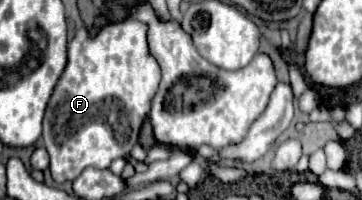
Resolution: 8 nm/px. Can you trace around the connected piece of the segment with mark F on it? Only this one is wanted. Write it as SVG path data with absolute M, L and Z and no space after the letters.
M128 18L128 20L122 20L122 22L106 24L96 36L86 36L86 30L78 30L78 32L74 34L74 38L68 42L68 62L66 62L66 70L62 72L62 78L58 80L58 84L56 84L56 88L54 88L54 94L52 94L50 102L48 102L46 114L44 114L44 132L42 132L42 138L44 138L44 146L46 146L48 154L50 154L50 172L52 172L52 178L60 184L60 182L78 178L78 174L82 174L82 170L88 168L88 166L108 168L112 160L116 160L116 158L126 158L126 156L130 154L130 150L138 144L138 132L140 132L142 120L146 118L146 114L148 114L148 110L150 110L150 100L152 100L152 96L154 96L156 90L158 90L158 82L160 82L160 68L158 68L156 60L152 58L152 54L148 52L146 24Z

